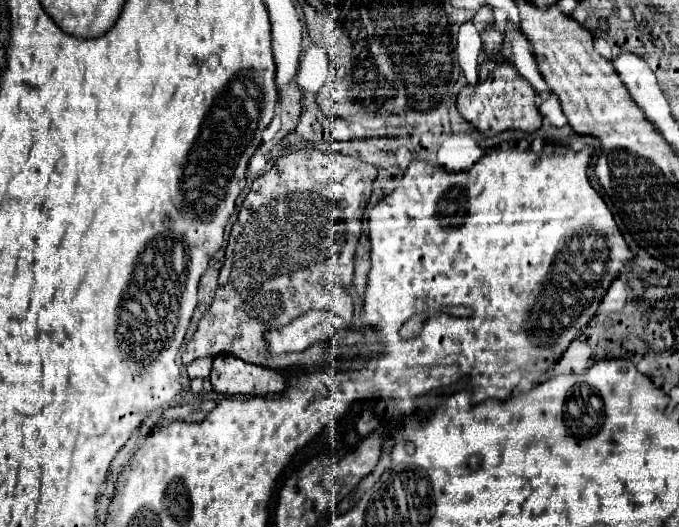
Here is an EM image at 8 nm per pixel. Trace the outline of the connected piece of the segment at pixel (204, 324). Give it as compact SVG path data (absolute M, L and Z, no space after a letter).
M296 150L288 156L282 156L274 162L274 166L258 176L250 188L250 192L246 194L244 202L242 202L242 208L238 212L238 220L234 222L232 226L232 232L230 232L230 238L228 238L228 246L226 246L226 258L224 258L224 266L220 270L220 276L218 276L218 288L216 288L216 296L214 296L214 302L210 306L210 310L202 316L202 320L198 322L198 328L196 332L192 334L192 340L188 342L186 346L186 352L182 354L182 362L184 364L190 364L192 360L196 358L204 358L204 356L218 356L218 354L236 354L236 358L242 358L246 362L252 362L252 364L260 364L260 366L270 366L270 368L292 368L292 366L304 366L304 368L316 368L316 366L324 366L328 362L328 346L324 342L320 342L318 346L310 346L306 348L304 352L300 354L272 354L266 346L266 332L268 330L274 330L274 328L282 328L286 326L288 322L292 322L294 318L302 316L304 312L308 310L330 310L334 312L336 316L340 316L342 320L350 322L352 316L354 316L354 302L352 302L352 296L350 296L350 290L354 288L354 254L356 254L356 244L358 244L358 238L360 238L360 220L362 214L364 214L364 208L370 200L370 192L372 192L372 184L378 176L378 170L376 166L356 158L356 156L346 156L346 154L330 154L330 152L322 152L322 150Z

